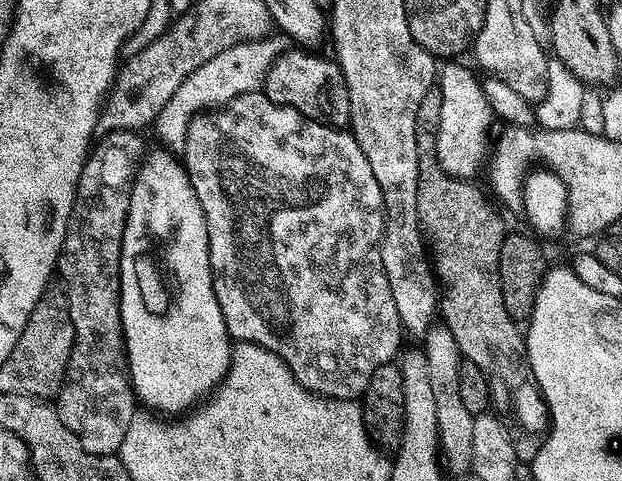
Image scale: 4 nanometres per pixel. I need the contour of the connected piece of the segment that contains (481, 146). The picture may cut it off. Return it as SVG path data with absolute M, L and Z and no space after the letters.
M458 62L445 63L448 65L445 68L443 65L438 72L438 87L442 94L442 118L440 119L438 134L436 135L436 153L438 154L440 164L452 176L472 178L475 177L474 174L479 168L481 171L482 165L485 163L486 153L490 148L490 140L488 144L488 131L492 128L494 117L490 102L484 96L481 81L479 79L476 81L462 65L454 63Z

